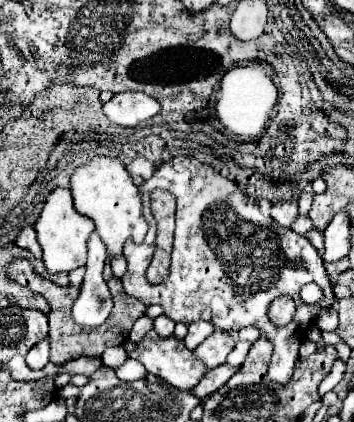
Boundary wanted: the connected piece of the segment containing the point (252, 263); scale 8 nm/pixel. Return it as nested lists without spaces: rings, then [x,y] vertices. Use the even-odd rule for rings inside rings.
[[[177,156],[163,162],[155,174],[139,186],[139,192],[143,198],[143,214],[149,224],[149,232],[143,244],[135,244],[131,240],[125,244],[123,254],[129,264],[125,276],[121,278],[125,292],[141,300],[145,306],[159,304],[167,318],[187,326],[199,320],[211,322],[221,332],[237,332],[247,326],[257,326],[261,336],[267,336],[267,340],[273,344],[273,358],[267,370],[269,380],[285,386],[293,376],[307,326],[311,326],[317,316],[323,310],[329,310],[335,302],[333,284],[319,252],[303,236],[295,234],[293,230],[279,228],[273,218],[265,218],[259,204],[245,196],[235,182],[223,178],[211,166],[205,166],[191,156]],[[153,188],[167,188],[177,200],[171,276],[159,286],[145,280],[145,270],[155,250],[155,218],[149,208]],[[309,282],[323,288],[323,308],[321,304],[307,306],[301,302],[299,292]],[[281,294],[295,300],[297,312],[289,326],[275,328],[267,318],[267,306]]]

